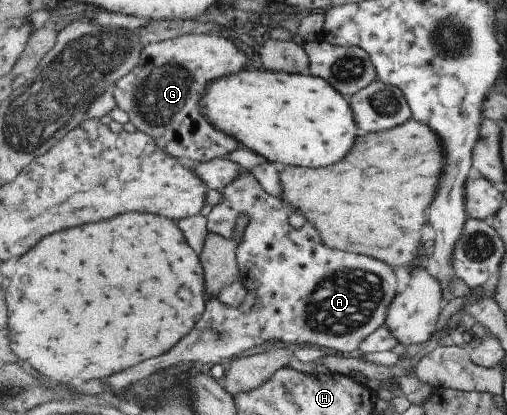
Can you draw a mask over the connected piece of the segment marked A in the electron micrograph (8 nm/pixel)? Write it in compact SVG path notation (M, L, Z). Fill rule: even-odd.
M245 169L244 174L219 192L222 198L207 216L209 231L236 241L239 276L247 289L245 299L239 306L226 306L217 298L208 300L206 314L192 334L160 358L110 376L108 384L112 390L120 390L150 376L150 372L178 362L196 360L209 367L220 364L222 358L234 360L234 356L252 354L256 348L272 344L288 344L297 349L310 344L358 357L364 340L386 325L398 288L398 278L388 264L370 256L328 248L312 222L306 222L299 230L294 228L288 222L290 208L280 196L265 192L250 170ZM239 214L248 218L242 234L236 226Z

